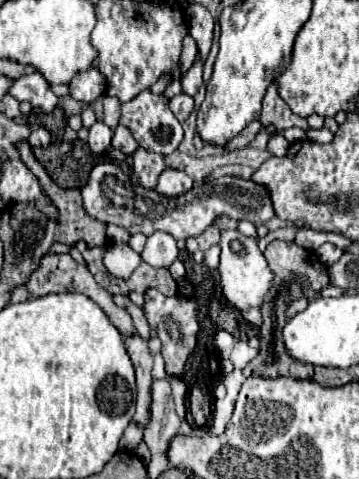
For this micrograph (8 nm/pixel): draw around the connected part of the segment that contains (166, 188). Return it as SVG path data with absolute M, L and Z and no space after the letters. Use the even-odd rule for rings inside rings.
M166 168L160 174L156 192L160 192L162 196L182 196L184 192L188 192L188 188L192 188L192 178L186 176L182 170L174 170L174 168Z

